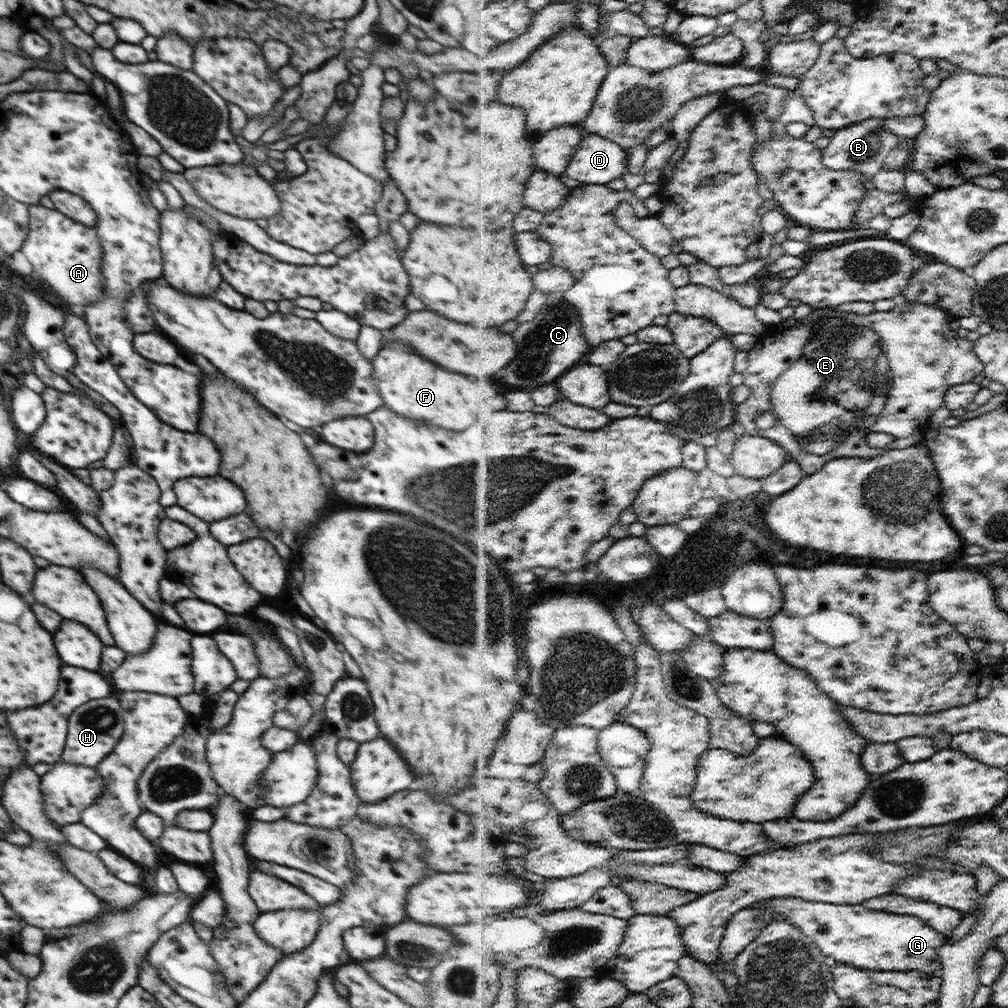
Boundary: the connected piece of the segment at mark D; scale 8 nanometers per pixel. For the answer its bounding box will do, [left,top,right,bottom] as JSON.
[567,134,631,185]

